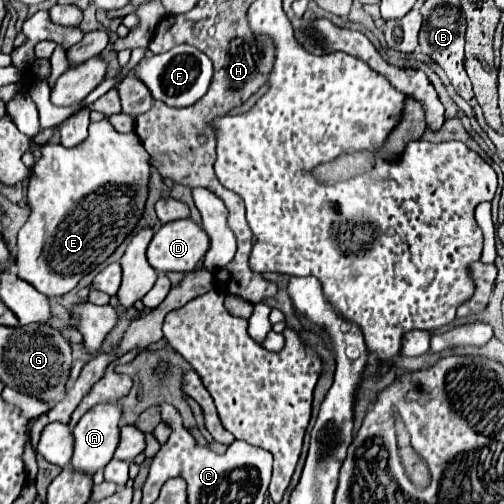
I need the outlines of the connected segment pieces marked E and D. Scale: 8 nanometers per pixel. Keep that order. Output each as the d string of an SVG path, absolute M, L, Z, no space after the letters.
M108 119L90 125L90 135L76 147L44 145L42 157L32 167L28 183L30 217L18 233L18 277L34 285L44 295L64 295L72 291L78 281L104 263L116 247L132 233L140 221L150 185L152 163L140 137L132 133L118 133Z
M180 219L162 225L150 245L148 263L160 271L194 271L210 247L206 231L192 219Z

